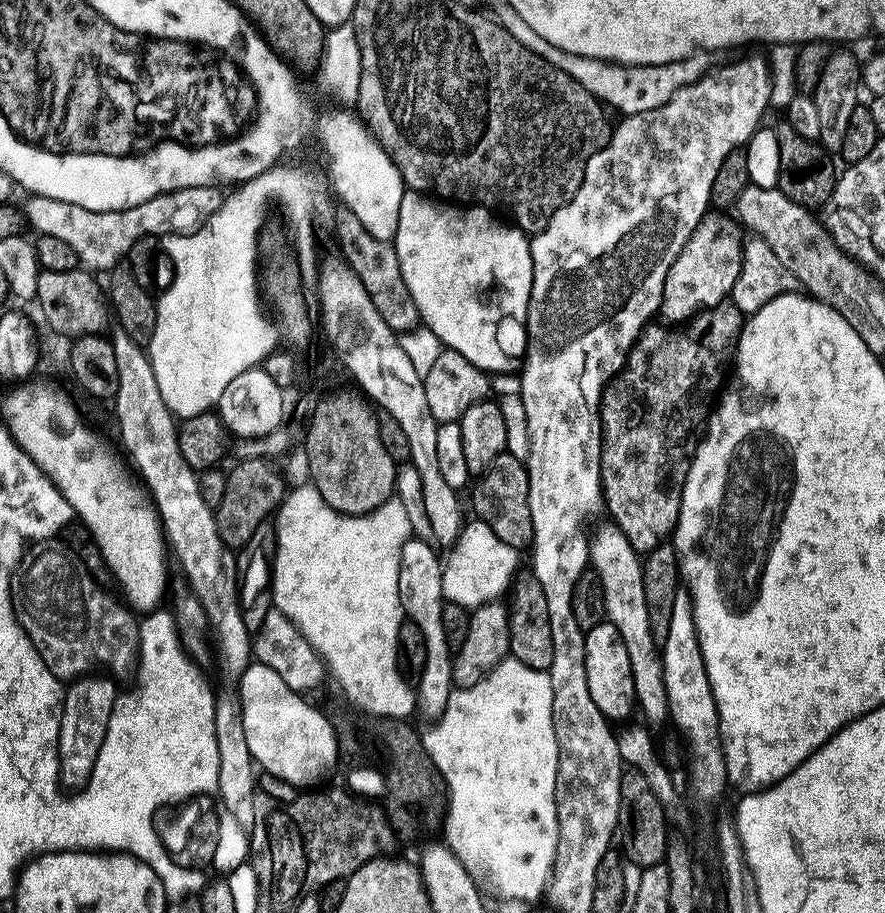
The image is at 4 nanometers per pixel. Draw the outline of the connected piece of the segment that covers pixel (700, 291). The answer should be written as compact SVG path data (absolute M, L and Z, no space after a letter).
M706 214L701 218L686 246L682 246L678 258L674 258L674 266L670 266L666 274L659 315L665 316L672 323L669 325L683 325L697 314L715 309L712 308L715 304L720 304L723 300L725 303L738 276L742 251L741 225L731 215L712 215Z

